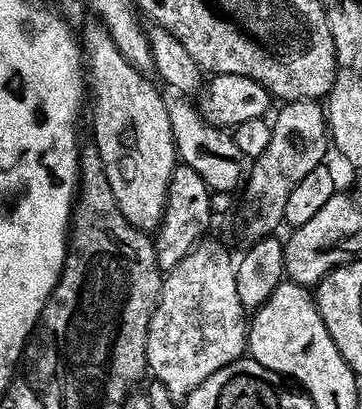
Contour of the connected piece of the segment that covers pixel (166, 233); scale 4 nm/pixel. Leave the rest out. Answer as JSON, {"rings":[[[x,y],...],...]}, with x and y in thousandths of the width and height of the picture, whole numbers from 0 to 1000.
{"rings":[[[503,396],[486,399],[478,425],[467,435],[461,501],[450,516],[450,540],[423,577],[428,636],[453,667],[478,660],[492,641],[575,575],[572,555],[588,538],[580,504],[586,477],[583,457],[572,452],[566,435],[555,435],[555,425],[544,425],[544,416],[533,416],[533,406]]]}

